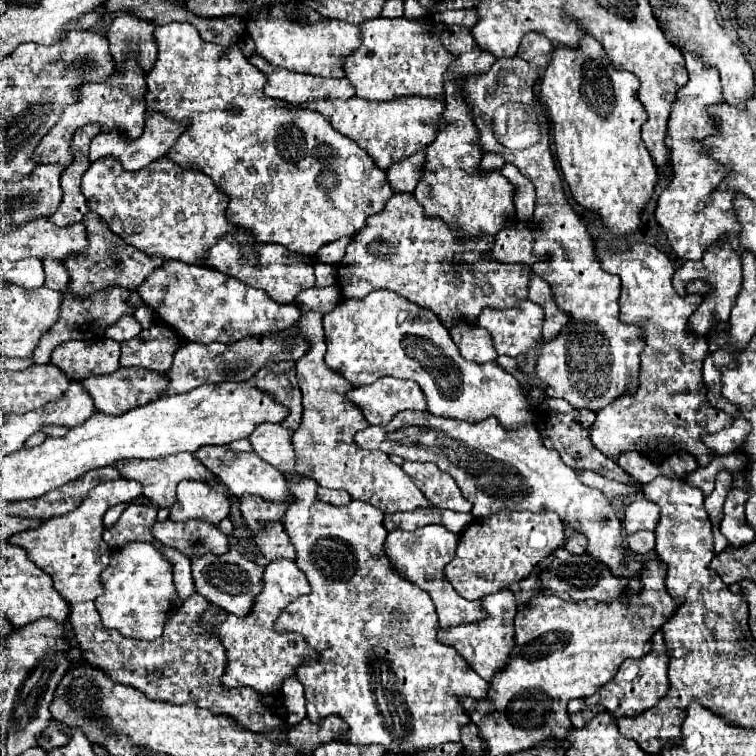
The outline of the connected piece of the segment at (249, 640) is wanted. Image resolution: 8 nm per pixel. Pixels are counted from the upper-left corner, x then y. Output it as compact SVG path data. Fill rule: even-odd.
M275 558L265 566L261 580L263 588L255 596L253 608L247 616L239 618L235 614L221 610L215 604L209 604L209 608L201 614L203 630L217 636L227 654L225 674L221 676L223 688L249 686L259 694L279 692L281 680L285 680L285 676L293 676L293 668L297 668L297 664L305 660L305 652L309 652L301 636L281 636L281 632L273 632L273 620L277 620L281 610L285 610L285 604L309 592L305 574L301 574L301 570L297 568L297 564L293 564L293 560Z

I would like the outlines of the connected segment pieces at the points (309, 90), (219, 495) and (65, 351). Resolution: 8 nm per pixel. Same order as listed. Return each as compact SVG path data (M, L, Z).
M257 52L249 58L257 68L267 74L265 94L269 98L279 98L285 102L313 102L325 98L351 98L355 96L353 86L347 78L319 78L311 74L301 74L293 70L285 70L265 62Z
M181 482L177 486L177 498L171 506L169 520L205 520L219 524L229 514L229 496L223 484L201 484L201 482Z
M69 340L53 350L51 364L75 380L91 374L111 374L119 368L119 344L113 340Z

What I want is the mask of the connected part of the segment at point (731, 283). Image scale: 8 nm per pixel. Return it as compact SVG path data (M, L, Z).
M719 240L705 250L701 260L697 260L697 262L687 260L675 270L673 288L677 290L677 294L687 294L689 280L703 280L711 288L711 292L707 292L703 296L703 302L697 308L697 312L689 318L689 332L691 334L709 336L719 324L725 324L729 320L729 312L737 300L737 294L741 292L741 254L729 244L729 240Z

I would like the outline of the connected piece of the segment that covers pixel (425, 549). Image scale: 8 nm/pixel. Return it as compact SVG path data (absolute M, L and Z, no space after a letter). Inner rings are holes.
M429 524L429 526L417 528L413 532L395 528L385 538L385 554L391 562L391 566L403 578L407 578L415 586L423 588L431 596L431 600L437 608L439 626L445 626L445 628L449 628L453 624L461 624L461 622L473 622L473 620L479 620L483 616L481 604L461 598L445 576L445 566L453 560L455 550L457 550L457 542L459 542L459 536L449 532L447 528L439 526L439 524Z

